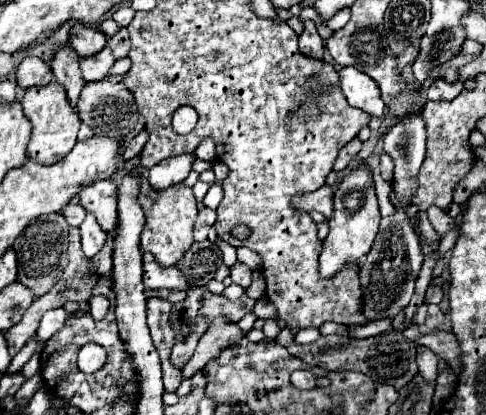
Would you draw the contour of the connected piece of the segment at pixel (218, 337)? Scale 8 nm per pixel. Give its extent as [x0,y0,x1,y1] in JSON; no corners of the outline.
[182,316,246,378]

